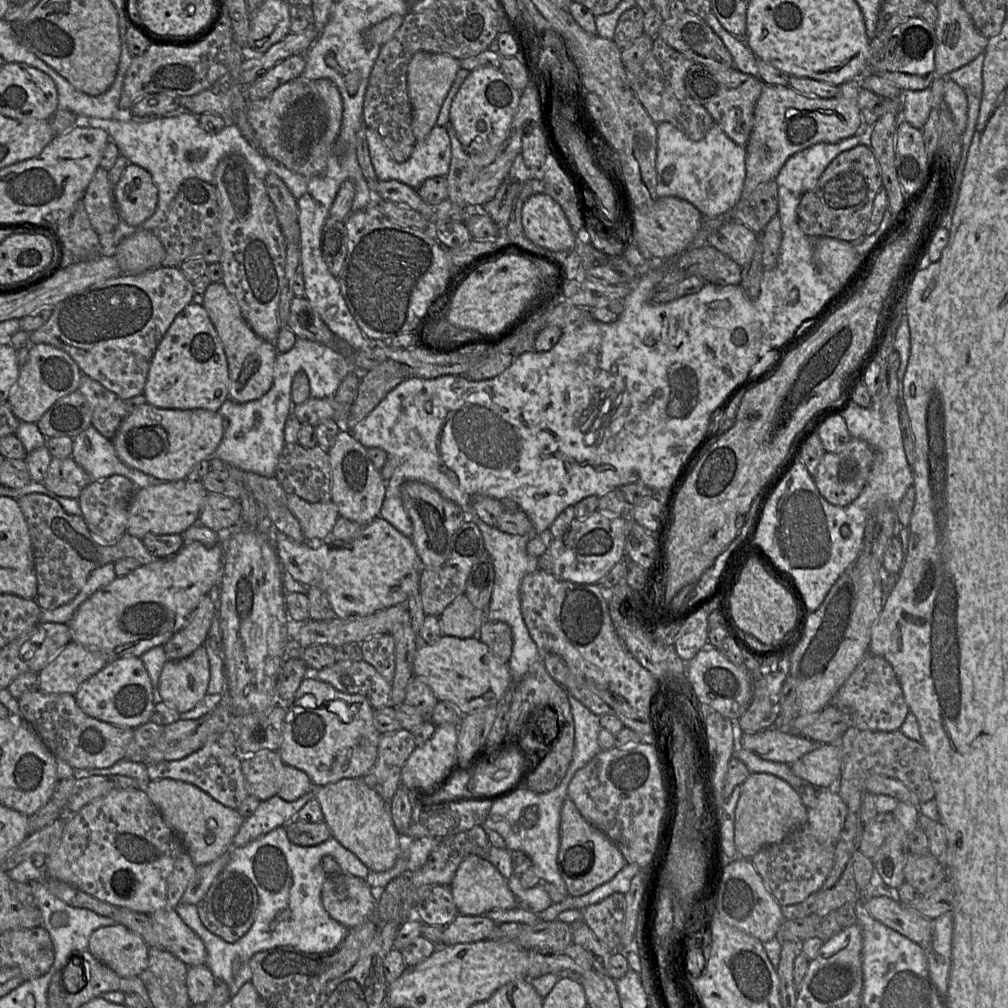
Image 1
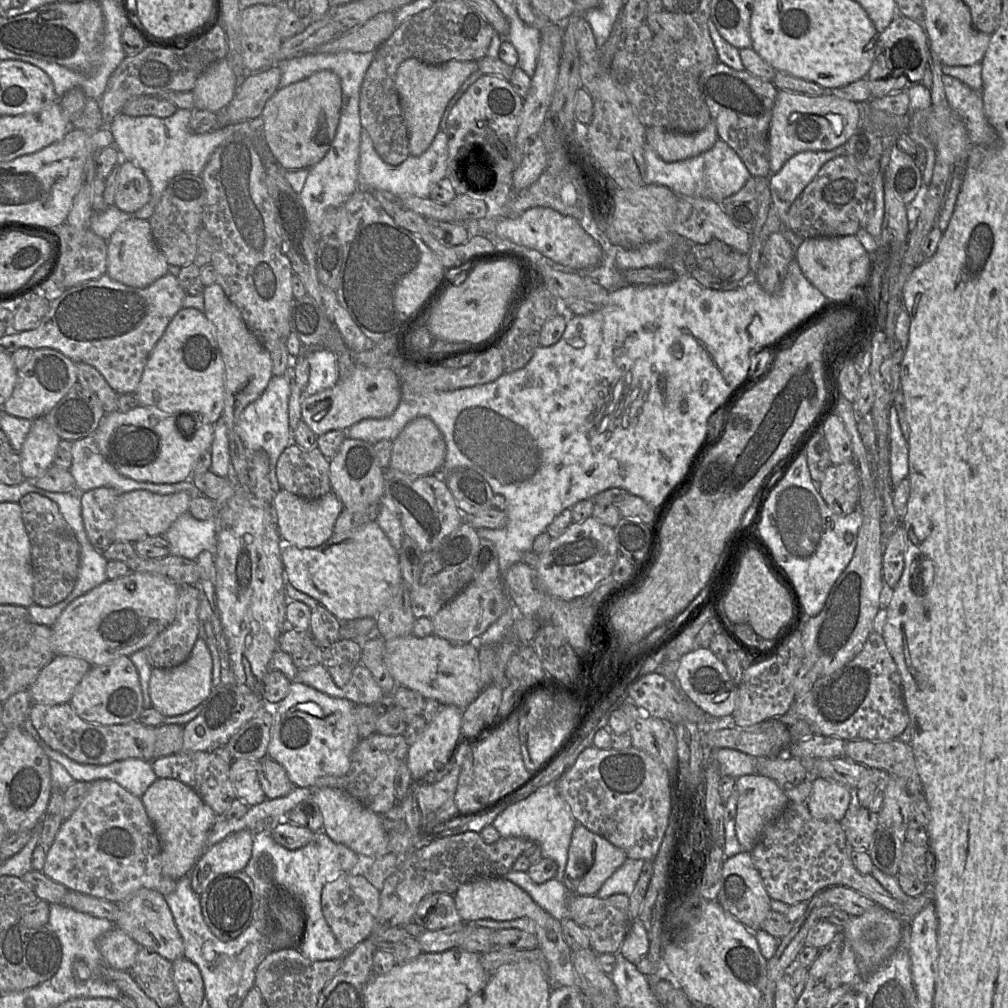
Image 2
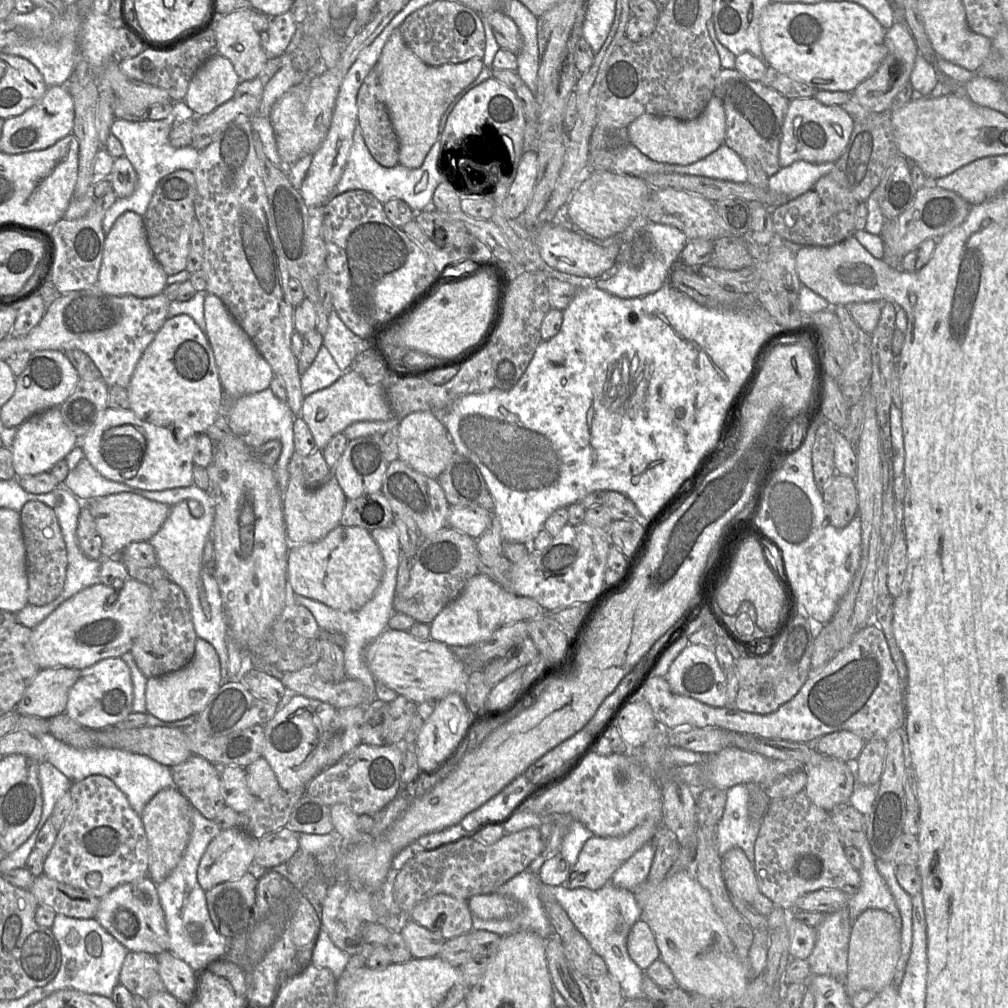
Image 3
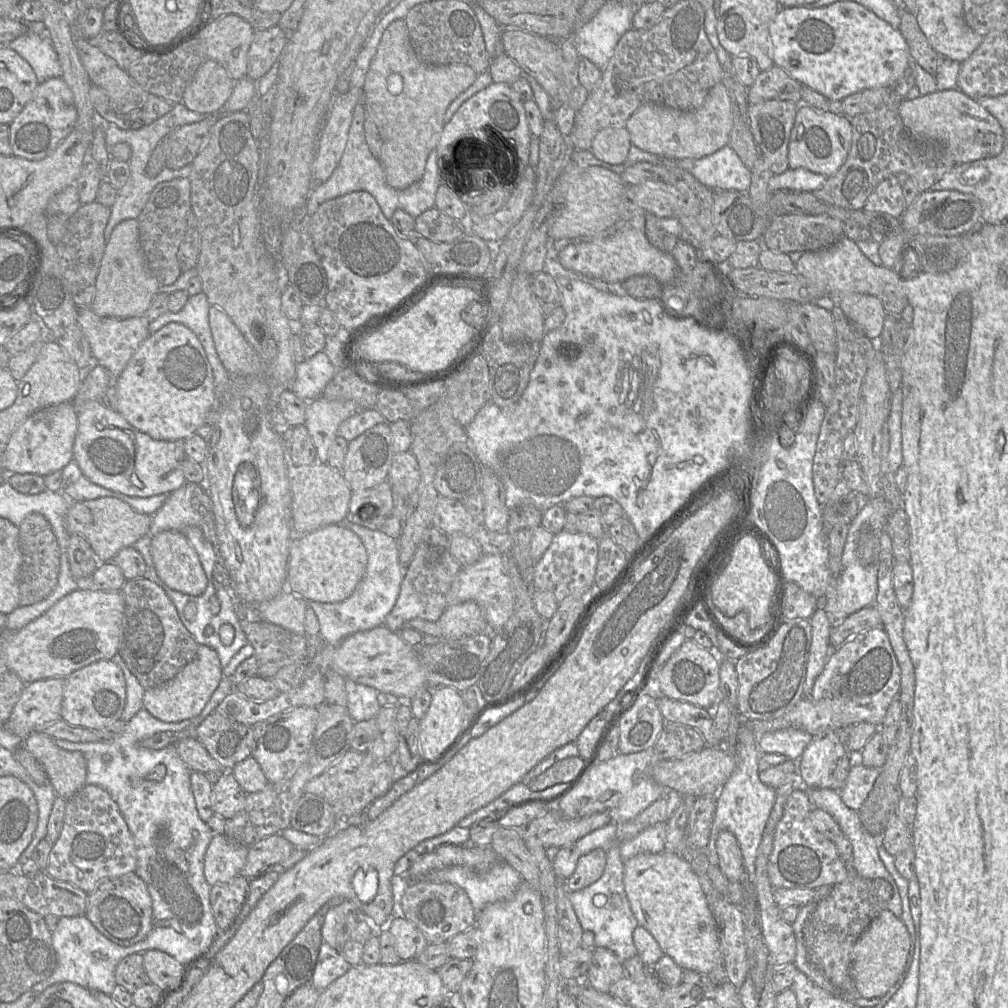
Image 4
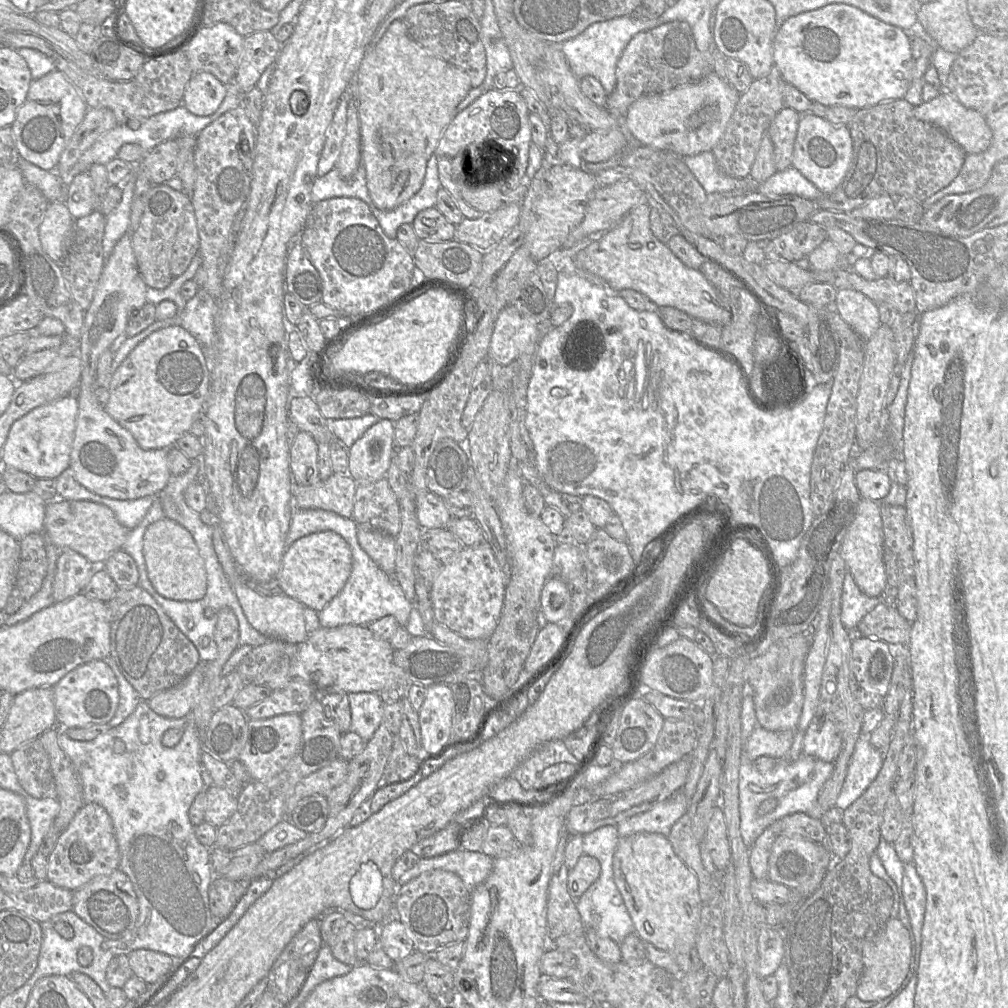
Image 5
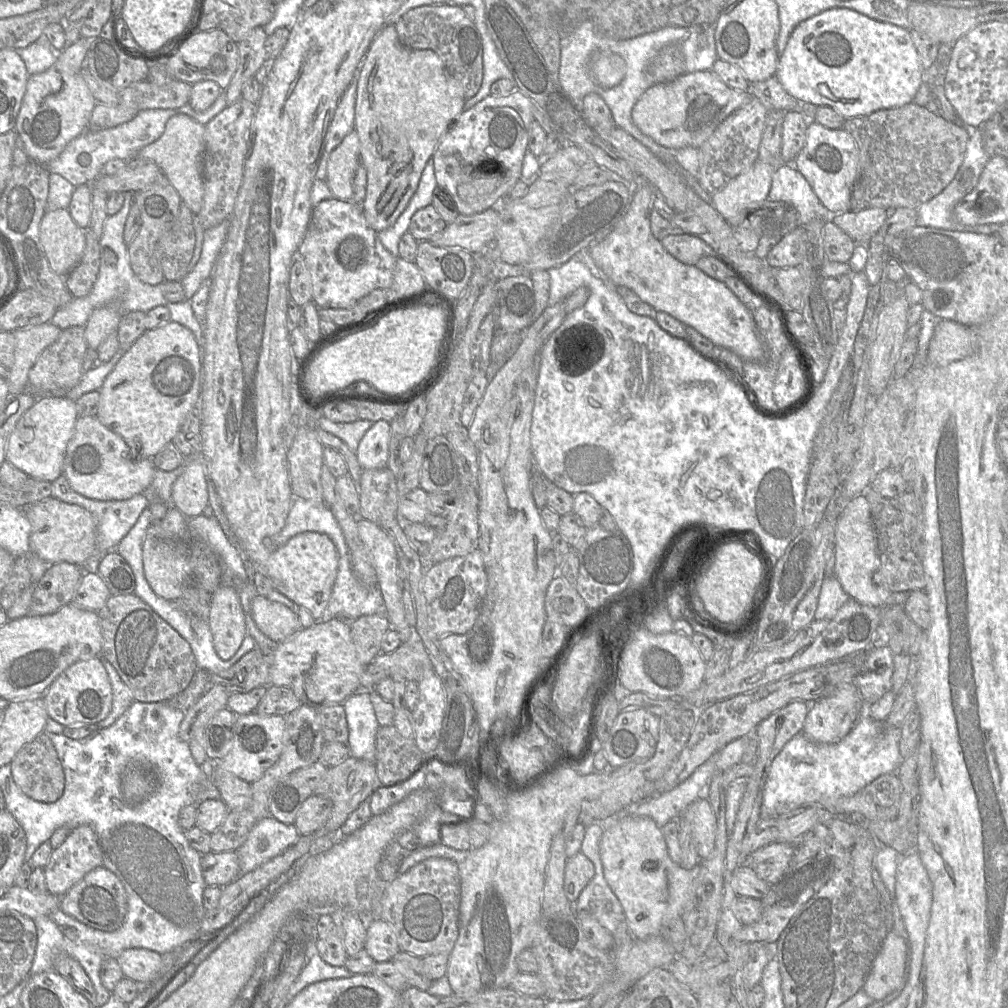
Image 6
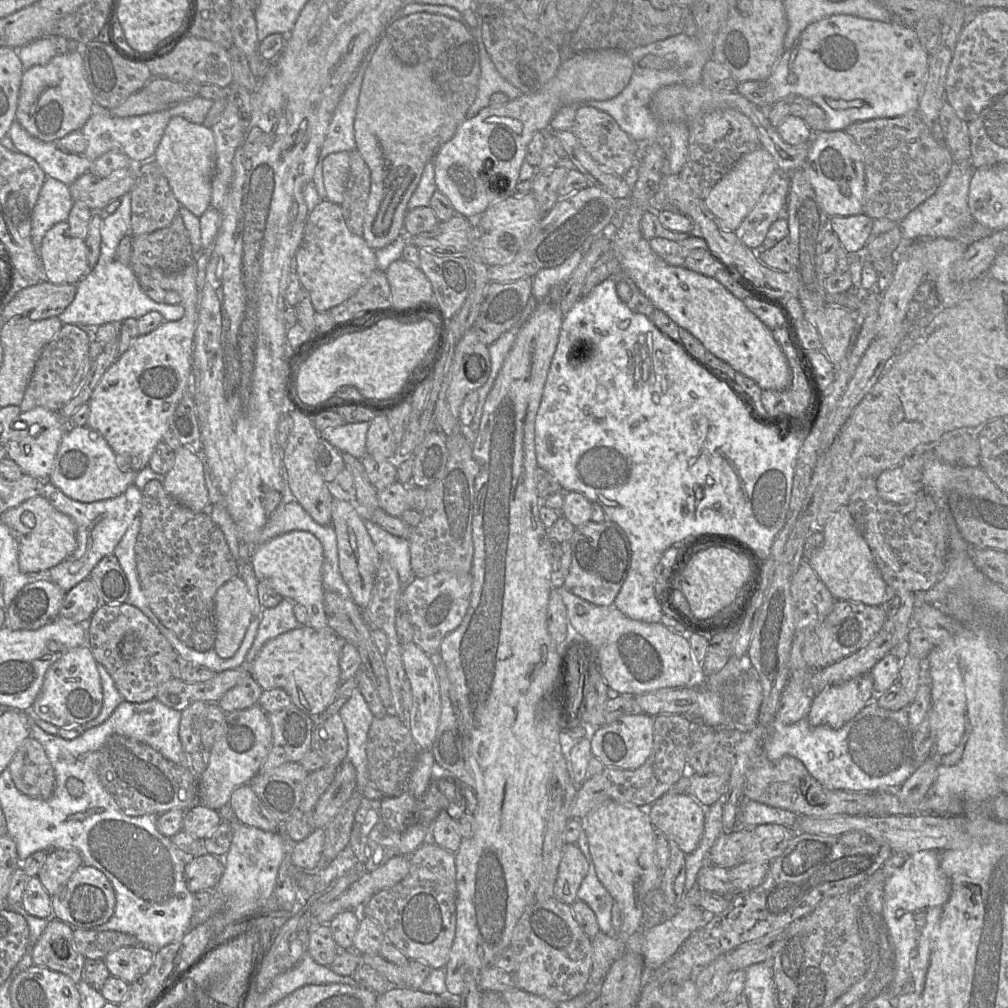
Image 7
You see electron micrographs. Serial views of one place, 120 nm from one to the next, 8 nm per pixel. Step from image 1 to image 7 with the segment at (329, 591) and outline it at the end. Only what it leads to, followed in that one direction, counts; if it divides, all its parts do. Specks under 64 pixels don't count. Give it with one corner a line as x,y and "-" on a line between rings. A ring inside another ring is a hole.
294,530
294,531
286,532
286,533
279,535
279,536
276,536
276,537
270,539
269,541
255,547
252,550
251,557
250,557
250,561
253,566
253,570
254,570
254,573
255,573
258,581
263,580
263,579
270,580
273,589
279,595
281,595
284,599
290,599
293,602
303,605
306,609
306,612
307,612
307,622
306,622
306,625
299,625
299,626
309,626
309,627
315,628
315,629
321,629
321,628
328,626
327,617
326,617
325,610
324,610
325,589
323,586
322,574
321,574
323,560
324,560
324,555
323,555
323,547
322,547
321,542
312,533
310,533
308,531
304,531
304,530

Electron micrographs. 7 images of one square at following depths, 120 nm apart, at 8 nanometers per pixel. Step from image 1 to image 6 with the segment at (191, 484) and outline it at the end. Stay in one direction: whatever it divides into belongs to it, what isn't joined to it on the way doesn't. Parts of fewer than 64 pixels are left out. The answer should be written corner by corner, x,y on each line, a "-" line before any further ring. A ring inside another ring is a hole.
52,496
22,508
31,524
30,552
49,564
69,562
82,565
96,551
97,524
85,508

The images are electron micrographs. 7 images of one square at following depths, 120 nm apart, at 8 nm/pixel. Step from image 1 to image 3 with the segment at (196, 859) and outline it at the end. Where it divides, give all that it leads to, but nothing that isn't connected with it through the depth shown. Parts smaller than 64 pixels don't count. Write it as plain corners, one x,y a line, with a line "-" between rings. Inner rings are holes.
177,788
160,790
145,805
141,819
148,841
148,876
155,884
163,882
180,862
192,830
193,809
189,800

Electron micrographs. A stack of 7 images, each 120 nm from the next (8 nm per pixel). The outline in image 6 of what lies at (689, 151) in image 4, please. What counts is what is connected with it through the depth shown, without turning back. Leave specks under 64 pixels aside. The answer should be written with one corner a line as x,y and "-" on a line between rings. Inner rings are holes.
712,70
685,73
676,79
653,84
638,99
632,109
632,120
640,131
656,143
669,149
684,147
699,148
732,112
746,105
753,95
749,91
738,91
726,85

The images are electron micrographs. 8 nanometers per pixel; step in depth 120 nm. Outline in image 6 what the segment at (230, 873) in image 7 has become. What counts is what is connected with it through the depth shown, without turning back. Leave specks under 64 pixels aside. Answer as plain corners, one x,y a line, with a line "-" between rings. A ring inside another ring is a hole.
273,817
259,821
245,843
236,850
240,875
280,855
297,842
300,836
294,824
282,823

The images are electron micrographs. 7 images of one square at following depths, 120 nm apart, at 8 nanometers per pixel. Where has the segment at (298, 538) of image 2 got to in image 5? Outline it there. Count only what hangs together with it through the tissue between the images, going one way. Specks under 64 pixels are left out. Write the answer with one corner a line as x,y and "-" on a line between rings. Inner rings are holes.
290,470
290,485
296,508
323,509
345,518
352,518
358,483
349,474
333,473
326,480
301,486
296,483

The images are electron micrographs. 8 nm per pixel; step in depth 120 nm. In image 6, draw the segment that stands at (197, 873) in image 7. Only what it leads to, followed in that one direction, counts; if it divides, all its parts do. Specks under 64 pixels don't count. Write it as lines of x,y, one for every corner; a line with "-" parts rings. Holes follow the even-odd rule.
236,851
208,852
201,857
201,869
207,886
224,887
240,876

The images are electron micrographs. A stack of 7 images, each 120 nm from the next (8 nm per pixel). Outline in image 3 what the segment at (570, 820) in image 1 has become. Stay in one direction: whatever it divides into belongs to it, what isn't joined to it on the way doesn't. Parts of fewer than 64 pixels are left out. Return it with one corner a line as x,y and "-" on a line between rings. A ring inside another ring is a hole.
647,819
625,835
618,837
593,836
583,845
576,863
571,867
563,886
568,889
588,888
597,890
607,884
617,869
645,843
652,840
659,830
660,820

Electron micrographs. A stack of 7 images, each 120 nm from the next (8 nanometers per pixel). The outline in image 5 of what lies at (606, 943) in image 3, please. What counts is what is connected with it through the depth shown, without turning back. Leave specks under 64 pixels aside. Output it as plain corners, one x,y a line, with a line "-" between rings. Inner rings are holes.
604,853
604,856
599,855
599,858
603,866
603,874
600,872
598,879
581,897
575,900
575,905
585,928
591,928
598,935
620,944
627,935
635,933
635,928
621,893
614,882
613,855

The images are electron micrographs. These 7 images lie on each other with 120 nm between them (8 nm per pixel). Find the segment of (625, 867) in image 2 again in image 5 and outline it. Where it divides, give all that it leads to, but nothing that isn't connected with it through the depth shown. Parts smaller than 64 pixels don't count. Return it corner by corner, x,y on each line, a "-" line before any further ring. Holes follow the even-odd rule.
683,786
681,790
677,790
671,797
660,802
655,807
645,812
636,814
627,819
624,819
616,825
619,837
627,837
638,833
658,833
668,836
672,826
677,820
682,817
688,810
689,801
684,793

